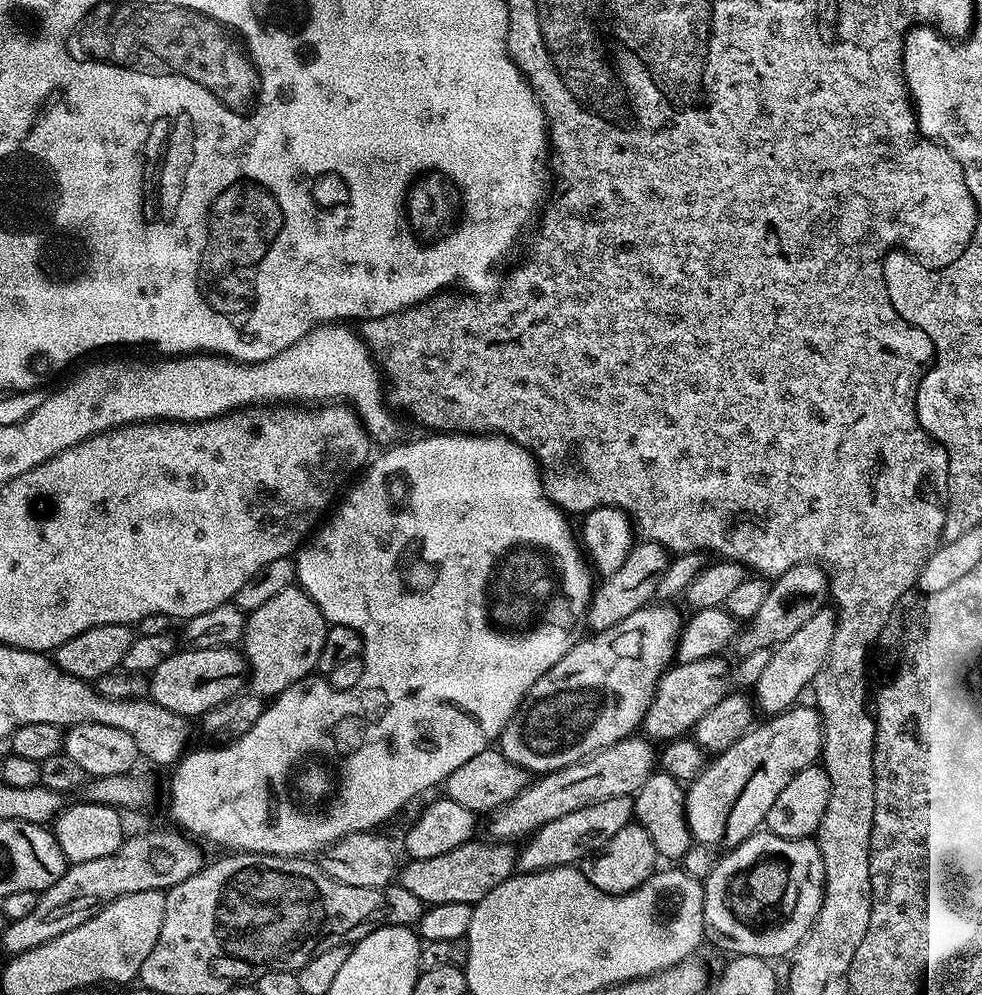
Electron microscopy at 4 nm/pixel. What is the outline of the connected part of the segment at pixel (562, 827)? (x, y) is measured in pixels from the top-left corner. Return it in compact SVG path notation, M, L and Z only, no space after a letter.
M627 796L606 798L606 802L598 802L594 806L586 806L582 810L574 810L574 814L565 814L562 818L554 818L554 822L546 822L537 832L531 833L523 841L524 849L519 849L516 857L516 868L521 873L540 872L543 868L566 868L583 861L589 854L600 851L618 830L622 830L634 816L634 804Z

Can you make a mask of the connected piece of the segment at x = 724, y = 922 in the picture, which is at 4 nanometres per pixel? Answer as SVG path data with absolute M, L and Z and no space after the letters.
M757 830L750 838L746 838L737 848L729 848L724 856L713 863L710 874L702 883L704 886L704 934L707 943L717 944L722 951L735 956L759 956L773 958L772 956L787 957L798 946L798 942L808 932L808 927L814 922L814 918L820 909L820 903L824 897L824 860L820 857L820 849L815 839L791 840L782 838L767 830Z

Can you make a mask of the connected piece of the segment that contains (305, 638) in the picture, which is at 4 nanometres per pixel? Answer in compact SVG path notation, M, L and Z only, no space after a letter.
M299 586L274 594L270 602L247 613L242 655L250 669L251 691L261 698L275 698L294 682L305 679L311 673L308 671L316 668L318 654L322 654L325 627L318 606Z

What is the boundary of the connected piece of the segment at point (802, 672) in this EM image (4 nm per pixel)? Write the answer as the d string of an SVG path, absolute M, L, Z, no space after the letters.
M820 608L806 620L801 629L771 649L770 660L752 687L752 698L759 713L762 711L763 715L773 716L788 711L799 701L797 699L804 688L807 685L809 687L817 673L823 671L835 632L835 613L831 609Z

